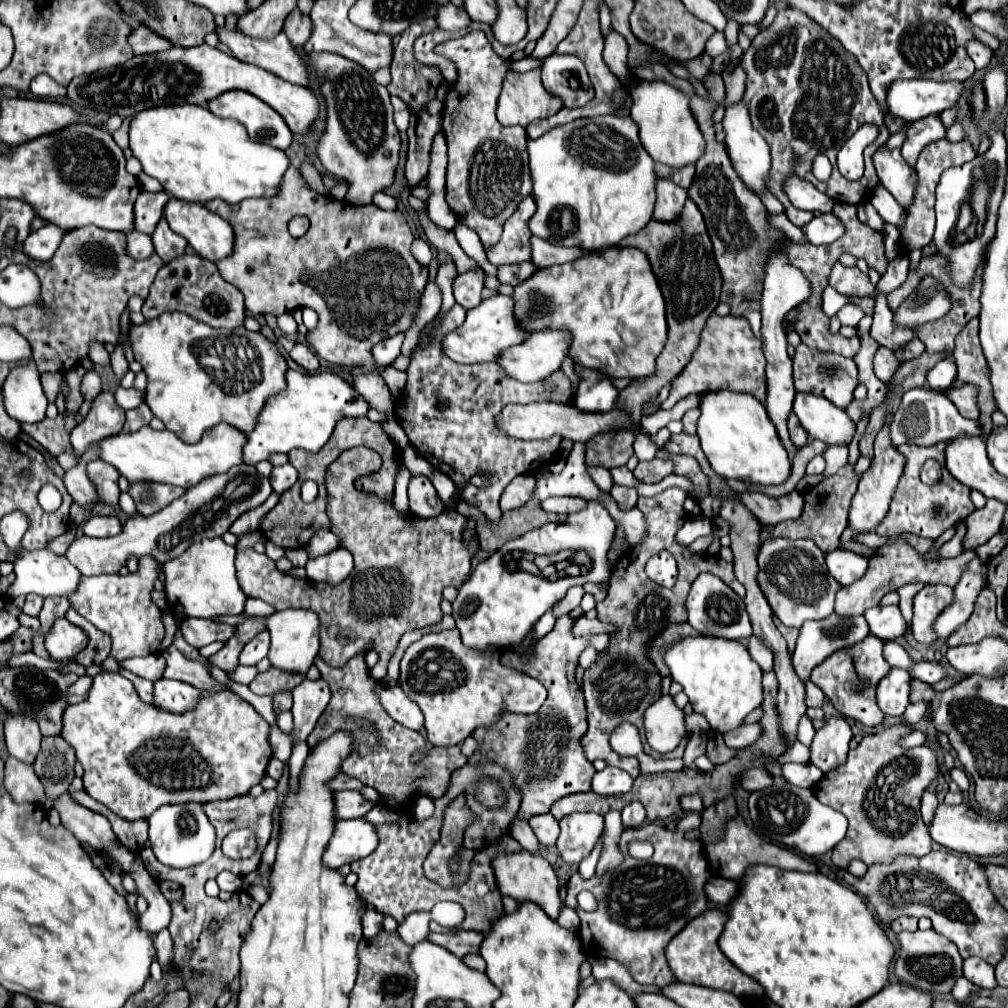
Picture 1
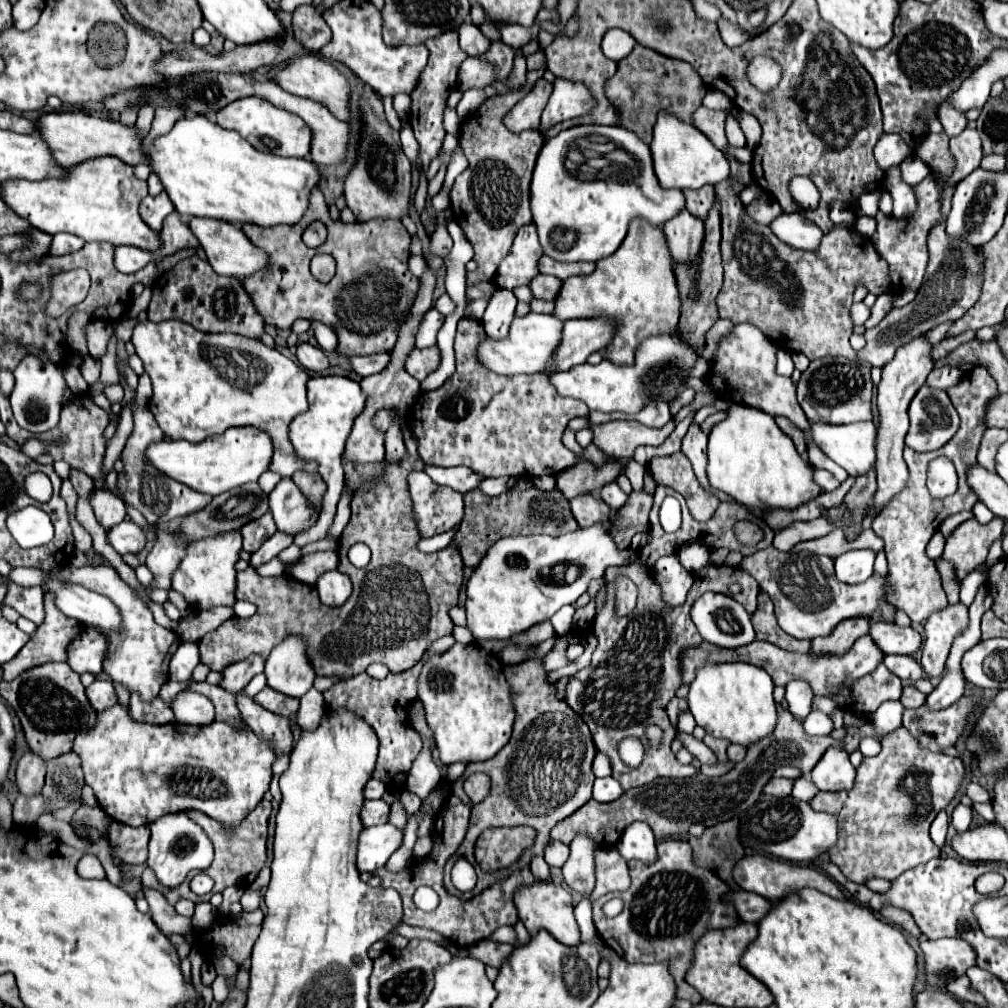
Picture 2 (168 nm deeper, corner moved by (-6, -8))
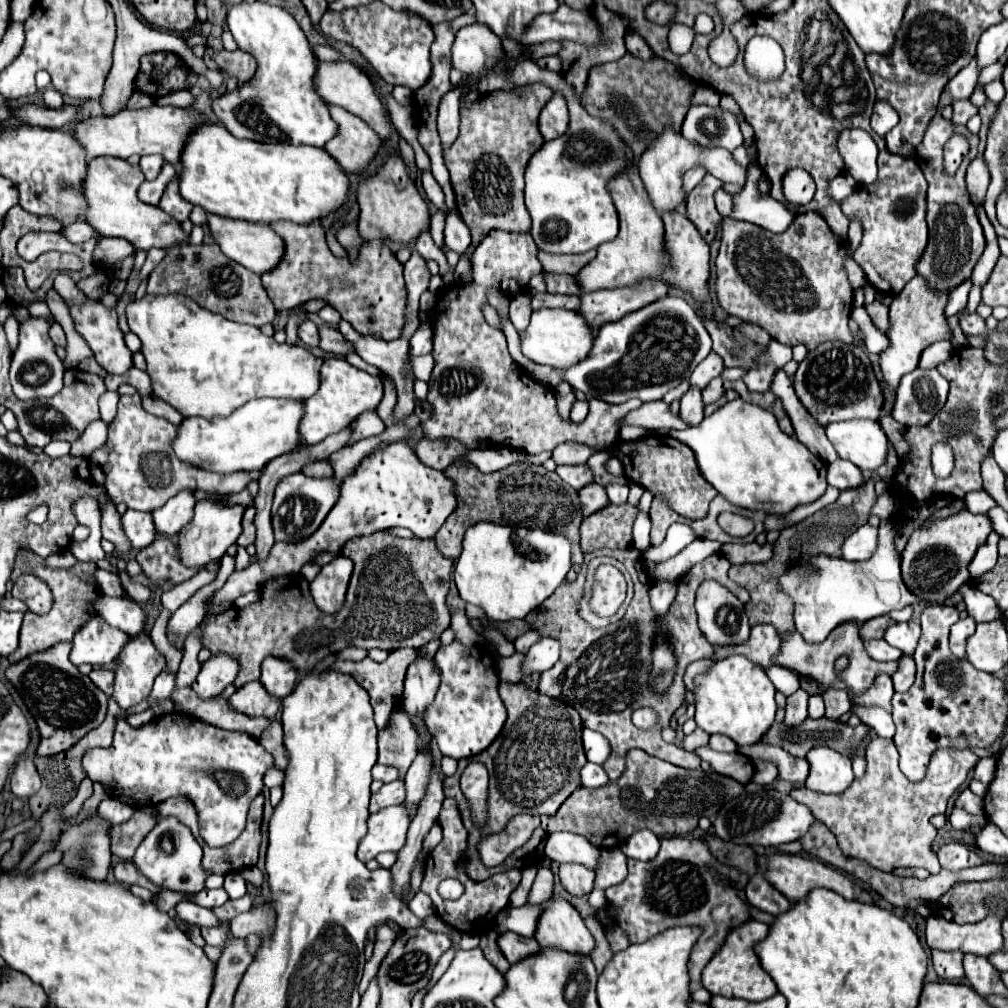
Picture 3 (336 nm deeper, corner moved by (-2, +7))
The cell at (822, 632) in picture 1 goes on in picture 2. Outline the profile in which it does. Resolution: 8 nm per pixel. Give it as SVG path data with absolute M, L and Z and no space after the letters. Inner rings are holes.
M804 679L790 681L790 683L786 685L788 711L790 711L794 717L804 719L804 717L810 713L812 697L814 697L814 691L812 691L810 683L804 683Z

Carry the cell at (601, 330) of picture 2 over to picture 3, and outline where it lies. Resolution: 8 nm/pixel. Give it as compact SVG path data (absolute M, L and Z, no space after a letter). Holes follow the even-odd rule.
M642 280L642 284L614 288L614 290L598 290L580 294L582 306L580 314L592 328L600 328L606 322L616 322L628 312L634 312L662 296L666 296L668 286L660 280Z

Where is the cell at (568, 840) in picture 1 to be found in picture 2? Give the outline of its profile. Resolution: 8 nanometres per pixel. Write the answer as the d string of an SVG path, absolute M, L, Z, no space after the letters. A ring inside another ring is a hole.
M576 835L570 843L570 857L562 867L564 881L578 893L590 893L594 889L594 851L598 843L588 835Z

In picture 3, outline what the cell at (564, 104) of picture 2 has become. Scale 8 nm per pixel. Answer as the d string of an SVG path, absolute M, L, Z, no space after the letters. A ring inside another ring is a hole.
M554 94L552 100L544 106L540 114L540 134L546 142L566 134L568 128L568 110L566 100L560 94Z

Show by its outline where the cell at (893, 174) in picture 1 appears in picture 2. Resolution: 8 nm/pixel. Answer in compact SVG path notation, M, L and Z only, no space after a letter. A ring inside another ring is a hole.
M884 133L880 137L880 141L876 143L876 147L874 147L876 163L884 173L888 173L892 167L898 167L910 155L912 155L912 151L910 151L908 143L900 135Z

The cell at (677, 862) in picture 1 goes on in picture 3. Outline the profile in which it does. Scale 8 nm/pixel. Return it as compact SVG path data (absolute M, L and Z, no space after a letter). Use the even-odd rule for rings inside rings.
M664 838L660 852L650 862L628 860L628 878L606 890L606 898L610 906L618 908L616 924L630 936L632 944L644 942L658 932L664 932L674 926L702 926L704 934L698 938L694 952L690 956L690 978L692 990L700 988L700 974L710 958L722 948L726 936L734 926L742 926L750 916L750 906L738 896L738 890L746 886L748 874L740 872L736 880L736 888L724 888L706 866L718 866L720 862L712 856L708 844L704 840L690 838Z

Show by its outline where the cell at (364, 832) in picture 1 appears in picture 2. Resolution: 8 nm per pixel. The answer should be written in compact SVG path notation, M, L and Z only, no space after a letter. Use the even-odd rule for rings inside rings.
M390 823L366 827L360 833L356 847L356 865L358 871L372 873L386 865L390 855L402 845L402 831Z

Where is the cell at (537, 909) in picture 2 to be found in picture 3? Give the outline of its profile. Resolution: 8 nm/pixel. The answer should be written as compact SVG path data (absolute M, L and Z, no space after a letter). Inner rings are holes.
M552 898L540 916L536 940L540 946L558 948L570 954L590 956L594 950L594 938L584 926L584 920L576 908L564 898Z

